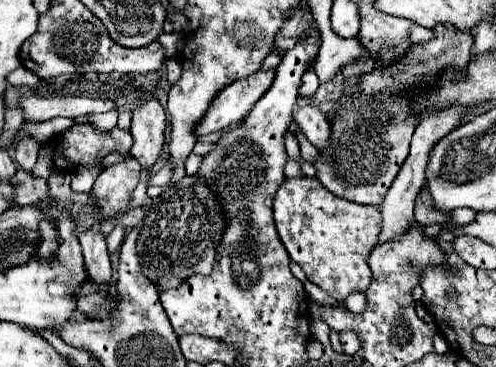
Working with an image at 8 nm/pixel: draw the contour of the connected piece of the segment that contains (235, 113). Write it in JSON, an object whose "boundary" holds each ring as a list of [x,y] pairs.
{"boundary":[[[260,68],[258,72],[250,74],[250,78],[236,80],[230,86],[226,86],[224,90],[220,90],[218,96],[214,98],[208,114],[198,124],[196,136],[218,132],[228,126],[238,124],[248,114],[248,110],[256,104],[256,100],[260,96],[264,96],[264,92],[272,86],[274,74],[276,74],[276,70]]]}

